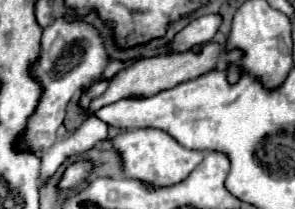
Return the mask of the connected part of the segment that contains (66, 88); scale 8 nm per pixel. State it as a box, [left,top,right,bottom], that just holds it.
[19,19,107,153]

